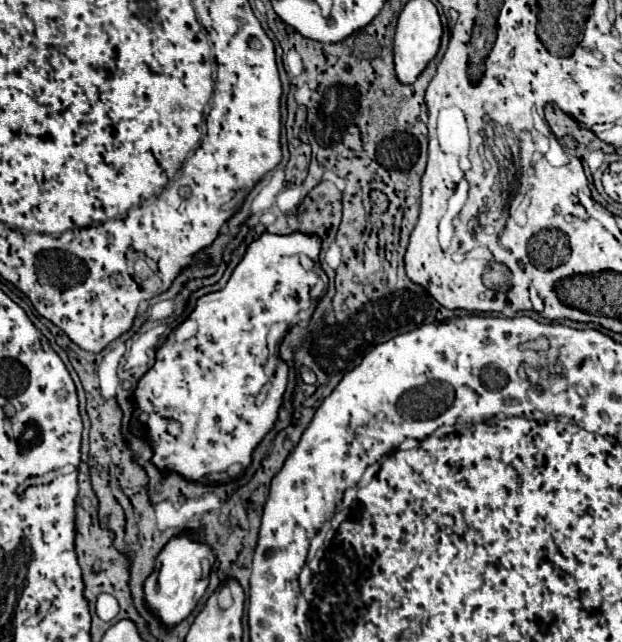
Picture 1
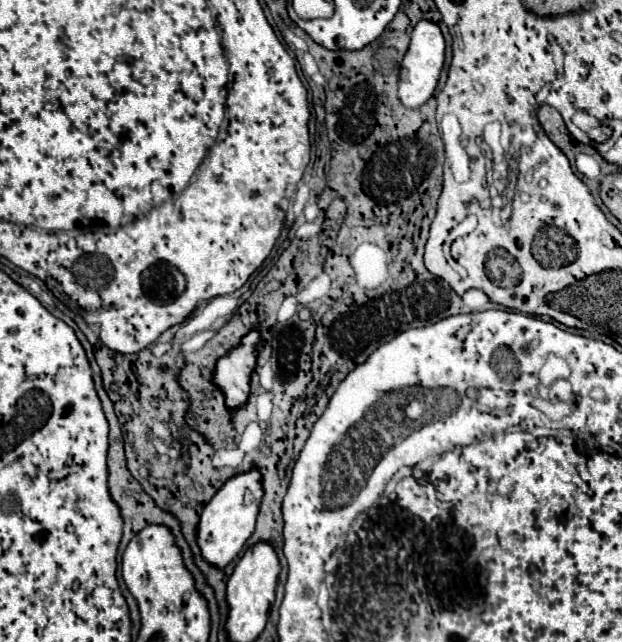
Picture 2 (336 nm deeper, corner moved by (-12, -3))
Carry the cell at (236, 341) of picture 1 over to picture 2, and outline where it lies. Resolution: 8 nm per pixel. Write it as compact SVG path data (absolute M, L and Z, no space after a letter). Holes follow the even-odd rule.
M250 331L236 349L228 351L228 355L220 357L216 363L214 383L224 391L228 407L242 407L244 399L250 395L250 373L256 365L258 351L254 347L258 341L258 331Z

